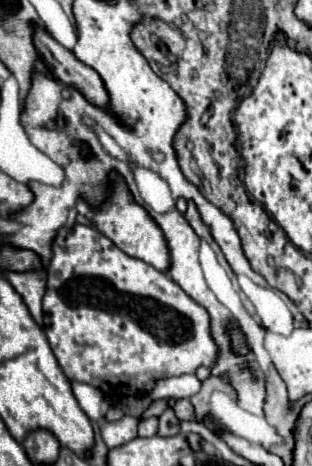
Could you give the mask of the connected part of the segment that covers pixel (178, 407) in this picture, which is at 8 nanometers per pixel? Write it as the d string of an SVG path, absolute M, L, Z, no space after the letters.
M179 398L175 404L173 404L173 412L179 420L193 420L195 418L195 412L193 412L193 406L189 402L189 398Z

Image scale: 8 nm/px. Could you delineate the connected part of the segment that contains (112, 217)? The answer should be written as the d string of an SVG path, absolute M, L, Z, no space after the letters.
M113 174L113 182L115 182L115 194L111 196L111 200L99 210L99 212L93 212L85 202L83 204L77 204L77 212L87 216L109 240L113 240L113 244L117 248L121 248L125 254L133 256L133 258L139 258L151 266L155 266L157 270L165 272L167 270L167 264L169 264L169 256L167 256L167 244L163 240L163 232L159 230L159 226L151 220L151 216L147 214L145 208L141 208L139 204L133 202L127 186L123 184L123 180Z

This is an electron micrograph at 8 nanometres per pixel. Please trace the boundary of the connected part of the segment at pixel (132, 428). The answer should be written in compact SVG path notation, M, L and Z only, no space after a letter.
M123 416L117 422L105 422L101 426L101 436L109 448L125 444L127 440L133 440L137 436L137 418Z

